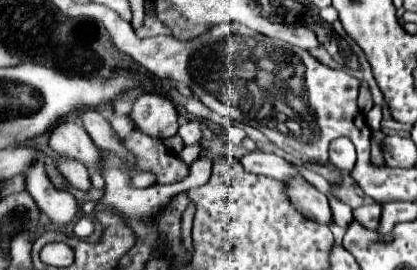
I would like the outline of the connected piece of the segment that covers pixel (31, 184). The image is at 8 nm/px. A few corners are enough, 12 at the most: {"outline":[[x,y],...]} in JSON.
{"outline":[[41,161],[27,169],[27,191],[61,229],[75,219],[77,199],[51,185]]}

